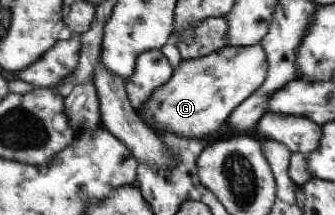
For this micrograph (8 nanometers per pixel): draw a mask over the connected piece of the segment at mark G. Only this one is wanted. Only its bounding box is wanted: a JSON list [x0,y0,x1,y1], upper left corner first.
[141,46,267,137]

